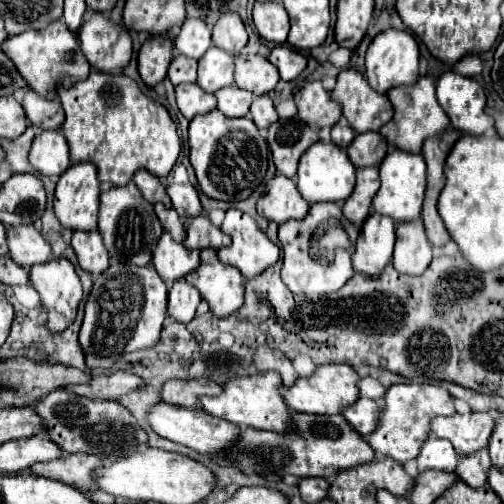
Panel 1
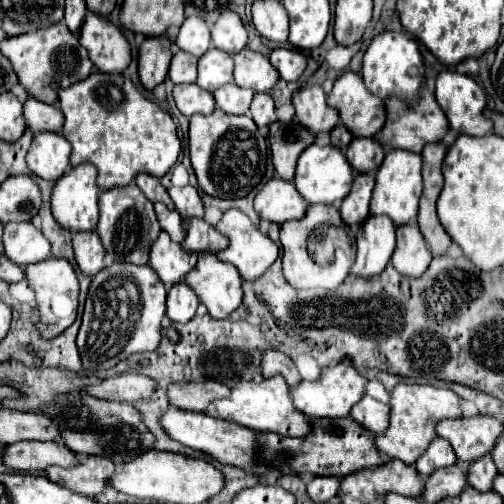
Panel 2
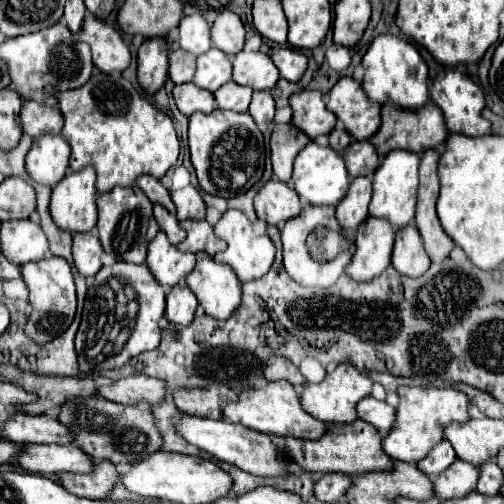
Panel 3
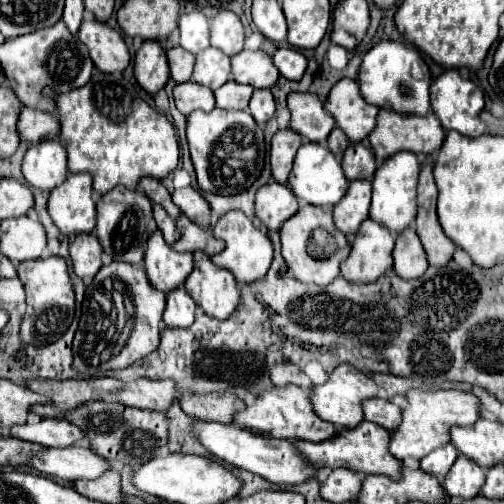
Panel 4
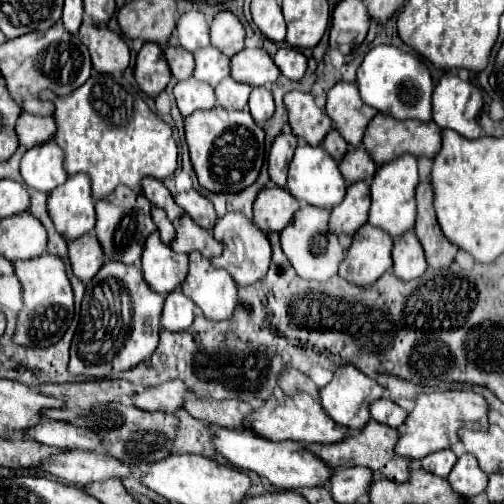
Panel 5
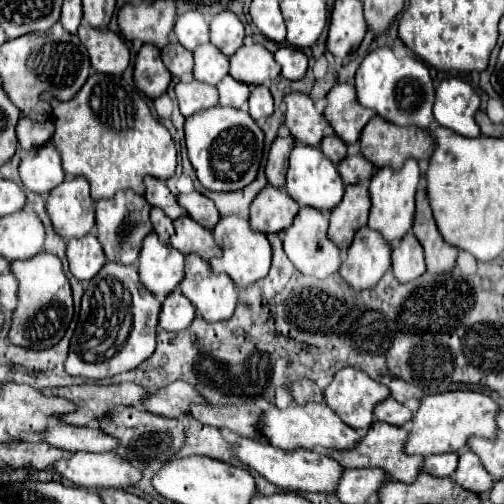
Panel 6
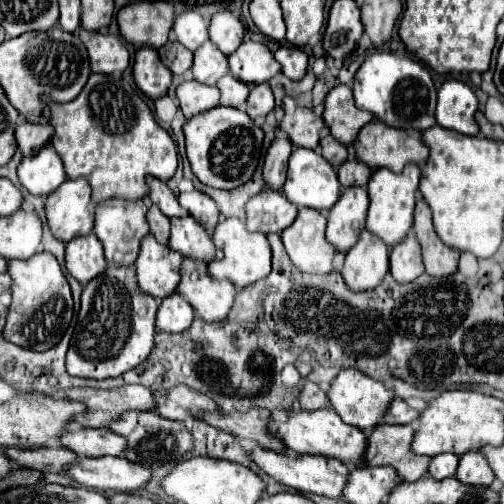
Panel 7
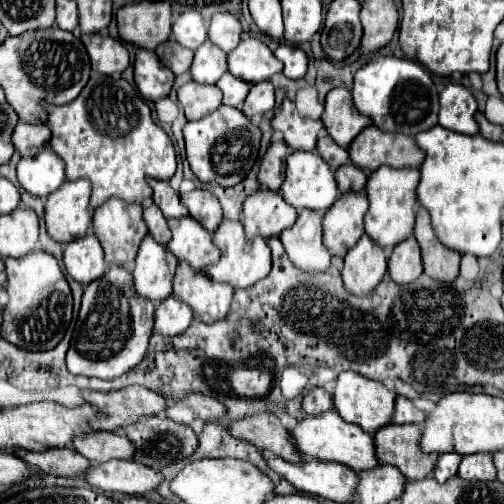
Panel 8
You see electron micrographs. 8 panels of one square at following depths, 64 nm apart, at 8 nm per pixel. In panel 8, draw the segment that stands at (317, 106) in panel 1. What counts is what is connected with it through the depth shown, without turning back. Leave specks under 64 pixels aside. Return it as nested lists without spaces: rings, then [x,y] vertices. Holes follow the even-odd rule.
[[[284,100],[280,114],[272,118],[272,128],[284,134],[284,142],[292,150],[314,150],[316,148],[316,136],[322,130],[320,120],[308,120],[302,118],[294,106],[292,100]]]

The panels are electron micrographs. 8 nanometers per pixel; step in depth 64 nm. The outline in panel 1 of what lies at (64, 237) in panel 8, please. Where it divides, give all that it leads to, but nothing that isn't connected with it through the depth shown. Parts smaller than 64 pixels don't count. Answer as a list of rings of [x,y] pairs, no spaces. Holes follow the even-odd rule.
[[[82,162],[70,166],[58,180],[54,192],[54,214],[70,230],[90,232],[98,220],[100,182],[96,166]]]

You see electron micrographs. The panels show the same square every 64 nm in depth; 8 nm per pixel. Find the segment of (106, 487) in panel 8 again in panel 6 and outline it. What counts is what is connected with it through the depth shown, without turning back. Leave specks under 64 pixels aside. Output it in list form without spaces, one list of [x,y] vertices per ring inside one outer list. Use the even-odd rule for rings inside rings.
[[[76,452],[68,460],[60,460],[54,468],[60,476],[68,478],[82,488],[130,488],[142,478],[142,470],[114,452],[92,454]]]

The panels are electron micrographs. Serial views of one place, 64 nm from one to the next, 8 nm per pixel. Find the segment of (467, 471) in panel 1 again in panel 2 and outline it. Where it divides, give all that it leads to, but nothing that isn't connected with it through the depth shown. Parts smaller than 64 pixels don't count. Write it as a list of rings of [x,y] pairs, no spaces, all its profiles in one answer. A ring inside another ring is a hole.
[[[484,456],[480,460],[476,460],[476,464],[468,466],[468,480],[470,486],[474,486],[480,492],[488,492],[492,490],[492,482],[498,476],[498,470],[492,462],[492,456]]]

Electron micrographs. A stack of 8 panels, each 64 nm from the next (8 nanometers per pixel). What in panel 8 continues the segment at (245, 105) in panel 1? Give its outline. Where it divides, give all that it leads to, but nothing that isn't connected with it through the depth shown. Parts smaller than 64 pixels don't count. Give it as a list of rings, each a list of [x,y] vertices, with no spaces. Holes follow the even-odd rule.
[[[226,72],[218,82],[216,86],[224,92],[224,102],[226,106],[234,106],[234,108],[240,108],[244,98],[248,96],[248,90],[250,86],[244,82],[244,80],[238,80],[236,76],[232,76],[230,72]]]

